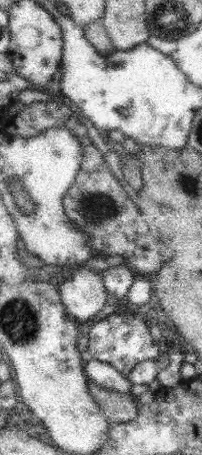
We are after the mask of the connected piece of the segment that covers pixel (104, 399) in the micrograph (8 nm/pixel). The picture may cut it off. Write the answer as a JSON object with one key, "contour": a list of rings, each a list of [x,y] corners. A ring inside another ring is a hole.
{"contour":[[[93,380],[88,383],[89,394],[97,402],[99,410],[107,416],[109,421],[129,422],[136,418],[140,411],[137,397],[130,394],[119,394],[115,390],[107,390],[95,384]]]}

